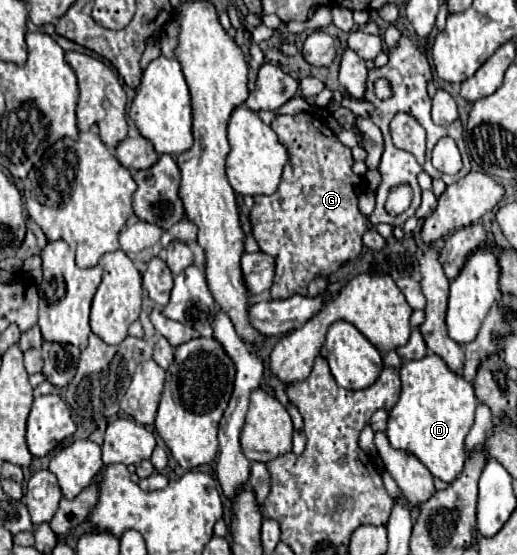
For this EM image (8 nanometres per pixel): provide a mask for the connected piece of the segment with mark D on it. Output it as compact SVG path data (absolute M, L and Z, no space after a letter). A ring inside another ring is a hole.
M428 354L420 360L406 362L400 368L402 392L396 406L390 410L386 434L394 448L414 454L432 476L452 482L462 472L466 460L466 434L474 422L476 396L472 384L464 380L462 374L456 374L448 364L436 356Z

